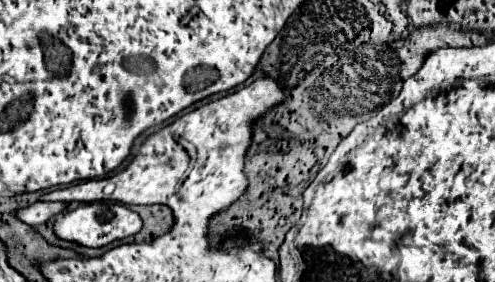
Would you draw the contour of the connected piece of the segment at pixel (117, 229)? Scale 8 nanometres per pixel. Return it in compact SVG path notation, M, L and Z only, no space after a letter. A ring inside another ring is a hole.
M90 203L90 205L80 205L74 211L66 211L56 217L54 231L60 239L66 241L76 241L86 247L102 247L112 241L136 235L142 229L142 219L138 213L130 211L122 203Z

